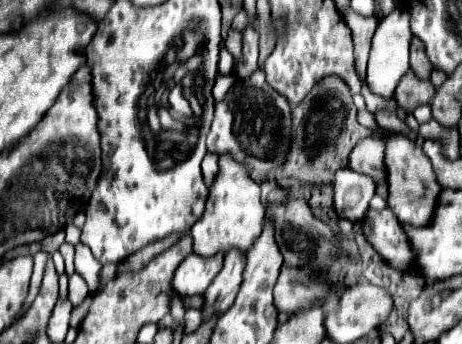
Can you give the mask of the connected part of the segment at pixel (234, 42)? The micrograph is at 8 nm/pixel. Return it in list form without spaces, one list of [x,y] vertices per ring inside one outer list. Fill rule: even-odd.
[[[230,29],[230,31],[228,31],[228,37],[226,37],[226,41],[224,41],[224,45],[226,45],[226,49],[232,53],[232,57],[234,57],[234,69],[232,74],[236,75],[236,66],[238,61],[240,61],[240,49],[242,49],[242,33]]]

